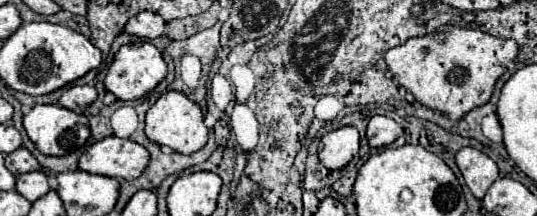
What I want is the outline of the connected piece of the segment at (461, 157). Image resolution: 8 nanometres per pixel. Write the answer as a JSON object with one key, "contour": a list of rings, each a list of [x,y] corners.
{"contour":[[[463,147],[457,157],[457,167],[463,173],[463,179],[469,187],[469,191],[477,197],[483,199],[491,183],[499,177],[499,169],[493,159],[489,159],[485,153],[473,149],[473,147]]]}

